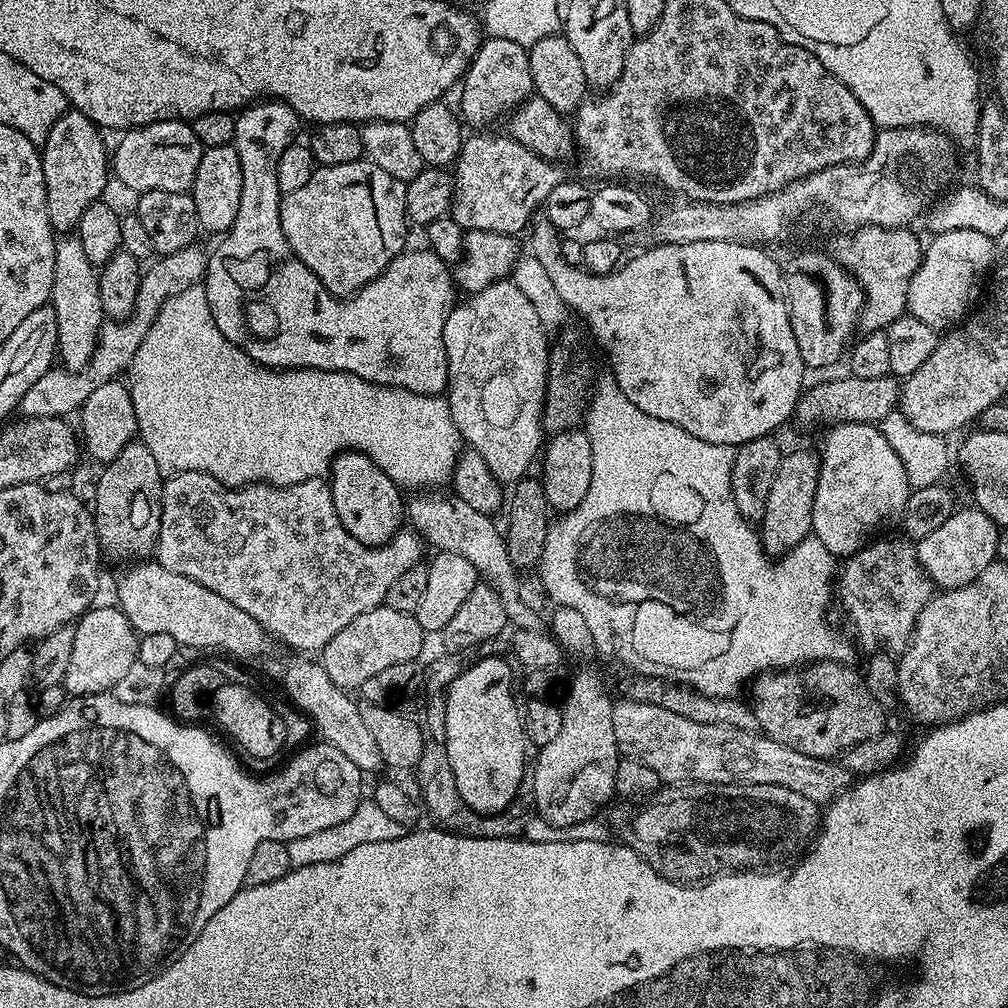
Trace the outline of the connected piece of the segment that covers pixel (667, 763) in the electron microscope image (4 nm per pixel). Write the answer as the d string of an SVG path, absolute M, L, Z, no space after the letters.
M627 698L621 699L614 710L614 738L618 742L621 753L629 760L642 762L642 766L650 766L654 774L658 774L661 782L668 786L678 784L741 784L742 786L786 786L786 790L794 790L815 804L827 806L837 800L843 792L848 791L854 783L853 773L835 759L814 758L802 754L798 750L790 750L790 746L782 746L782 742L774 742L769 736L759 731L747 732L734 730L732 726L715 724L702 726L702 722L690 722L690 718L681 718L671 710L662 710L660 704L647 704Z

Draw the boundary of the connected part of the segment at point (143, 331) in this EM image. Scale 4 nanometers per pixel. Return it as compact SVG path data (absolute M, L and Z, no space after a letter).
M199 246L183 248L169 256L160 256L155 262L149 263L140 278L138 302L134 302L134 310L128 315L127 320L108 320L101 326L100 337L88 365L81 372L71 372L63 366L54 366L46 374L42 374L42 378L38 378L38 382L34 382L30 390L26 390L19 411L25 417L64 418L69 415L67 412L75 413L79 410L86 402L86 398L90 398L90 394L98 390L98 386L117 379L132 363L134 354L138 354L138 346L142 346L142 338L146 338L158 310L162 310L166 301L174 298L174 294L182 294L182 290L200 284L205 271L206 252L203 252Z

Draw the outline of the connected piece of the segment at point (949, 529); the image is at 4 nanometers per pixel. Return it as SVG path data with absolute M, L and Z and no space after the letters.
M963 508L945 515L938 530L915 541L918 562L924 568L928 579L940 590L961 588L974 582L978 574L982 574L982 570L989 568L997 559L1000 528L980 508Z

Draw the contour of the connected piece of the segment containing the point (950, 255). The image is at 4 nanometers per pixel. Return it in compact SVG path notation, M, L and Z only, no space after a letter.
M966 229L933 235L930 240L908 287L908 312L918 318L918 322L926 322L926 326L948 330L959 325L981 299L986 277L994 263L994 240L976 230Z

